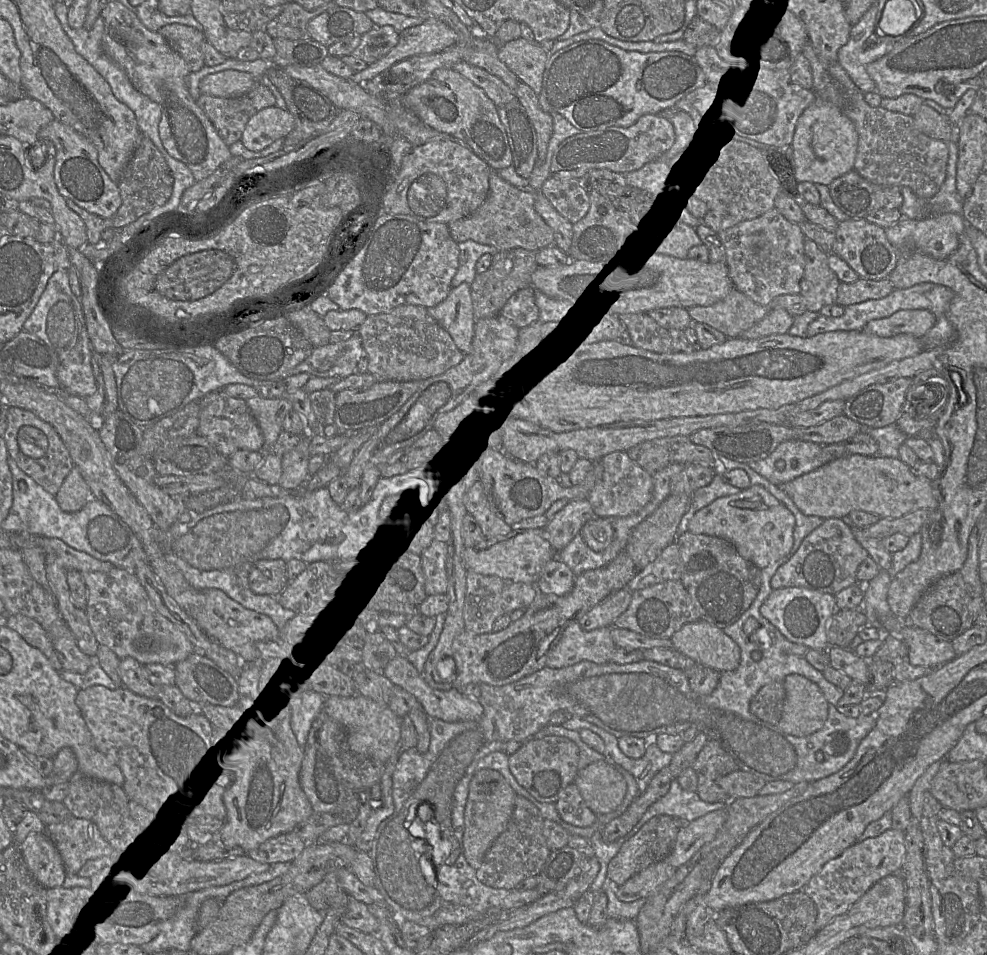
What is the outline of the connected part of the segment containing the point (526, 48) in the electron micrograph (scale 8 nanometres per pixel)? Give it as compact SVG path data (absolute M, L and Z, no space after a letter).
M522 37L499 45L499 59L538 95L550 53Z

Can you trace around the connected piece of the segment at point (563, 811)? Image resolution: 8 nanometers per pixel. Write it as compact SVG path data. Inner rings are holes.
M575 782L569 784L555 802L556 809L562 820L578 827L589 827L598 818L584 802Z

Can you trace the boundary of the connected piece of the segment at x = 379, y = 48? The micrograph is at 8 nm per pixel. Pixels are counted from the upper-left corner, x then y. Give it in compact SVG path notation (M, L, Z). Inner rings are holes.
M375 26L361 36L359 46L351 55L370 65L388 54L397 45L398 41L399 33L392 26Z

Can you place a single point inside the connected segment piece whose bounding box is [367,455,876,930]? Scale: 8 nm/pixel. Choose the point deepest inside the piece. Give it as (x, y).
(430, 885)

